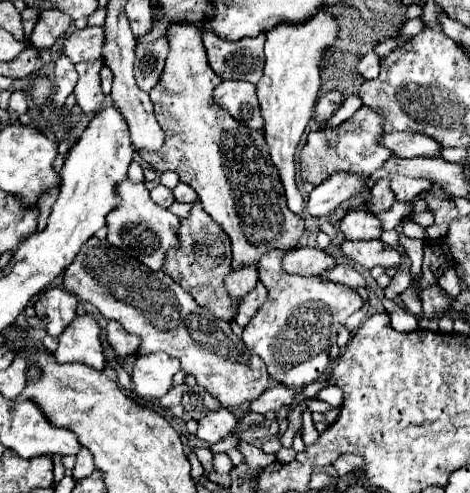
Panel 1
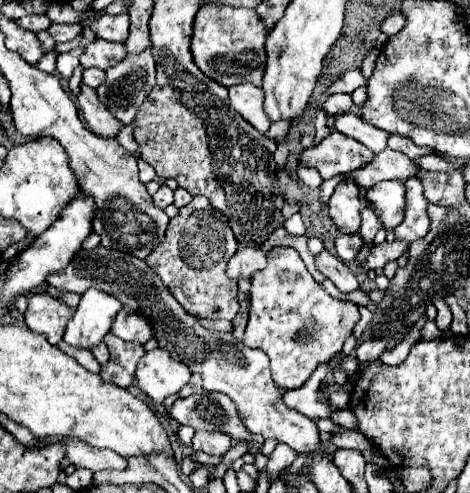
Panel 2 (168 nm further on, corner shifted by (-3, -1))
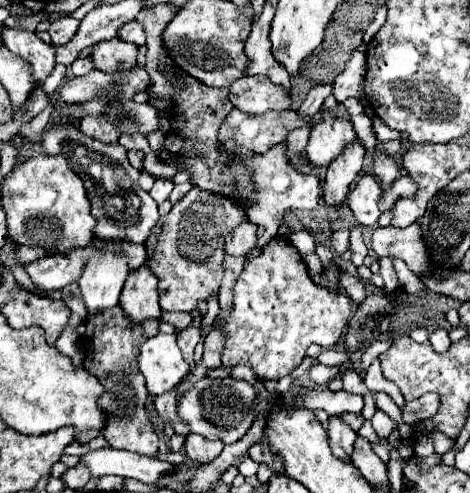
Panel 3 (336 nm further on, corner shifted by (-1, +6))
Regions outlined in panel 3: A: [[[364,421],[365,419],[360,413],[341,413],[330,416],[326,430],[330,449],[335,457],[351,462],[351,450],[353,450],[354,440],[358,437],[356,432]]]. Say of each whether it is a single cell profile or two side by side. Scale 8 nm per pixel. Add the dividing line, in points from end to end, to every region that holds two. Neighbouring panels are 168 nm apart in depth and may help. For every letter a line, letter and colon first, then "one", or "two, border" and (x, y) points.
A: two, border (336, 416), (341, 418), (355, 432)

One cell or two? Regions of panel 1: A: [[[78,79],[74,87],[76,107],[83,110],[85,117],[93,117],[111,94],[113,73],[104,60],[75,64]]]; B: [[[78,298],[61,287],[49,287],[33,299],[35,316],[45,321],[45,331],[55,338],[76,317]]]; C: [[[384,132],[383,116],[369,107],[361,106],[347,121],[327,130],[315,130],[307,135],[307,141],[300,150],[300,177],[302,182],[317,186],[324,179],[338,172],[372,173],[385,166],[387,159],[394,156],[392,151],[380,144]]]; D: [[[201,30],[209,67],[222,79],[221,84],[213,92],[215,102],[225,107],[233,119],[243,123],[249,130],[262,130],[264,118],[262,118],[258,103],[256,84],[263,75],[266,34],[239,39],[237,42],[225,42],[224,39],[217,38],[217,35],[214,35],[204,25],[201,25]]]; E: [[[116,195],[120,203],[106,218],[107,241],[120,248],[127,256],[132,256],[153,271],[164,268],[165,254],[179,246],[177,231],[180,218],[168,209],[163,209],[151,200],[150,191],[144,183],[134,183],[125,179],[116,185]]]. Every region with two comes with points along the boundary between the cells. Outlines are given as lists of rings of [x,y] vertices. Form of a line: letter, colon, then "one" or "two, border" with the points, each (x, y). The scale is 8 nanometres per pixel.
A: two, border (103, 63), (99, 72), (99, 86), (107, 97)
B: one
C: one
D: two, border (222, 80), (239, 79), (255, 84)
E: one

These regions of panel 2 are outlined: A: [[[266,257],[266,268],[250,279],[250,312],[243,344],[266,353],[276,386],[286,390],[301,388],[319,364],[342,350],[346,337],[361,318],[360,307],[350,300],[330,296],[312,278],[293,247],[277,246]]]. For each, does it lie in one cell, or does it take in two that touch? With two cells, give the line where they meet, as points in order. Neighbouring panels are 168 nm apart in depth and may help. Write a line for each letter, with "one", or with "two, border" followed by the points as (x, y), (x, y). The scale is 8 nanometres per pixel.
A: one

